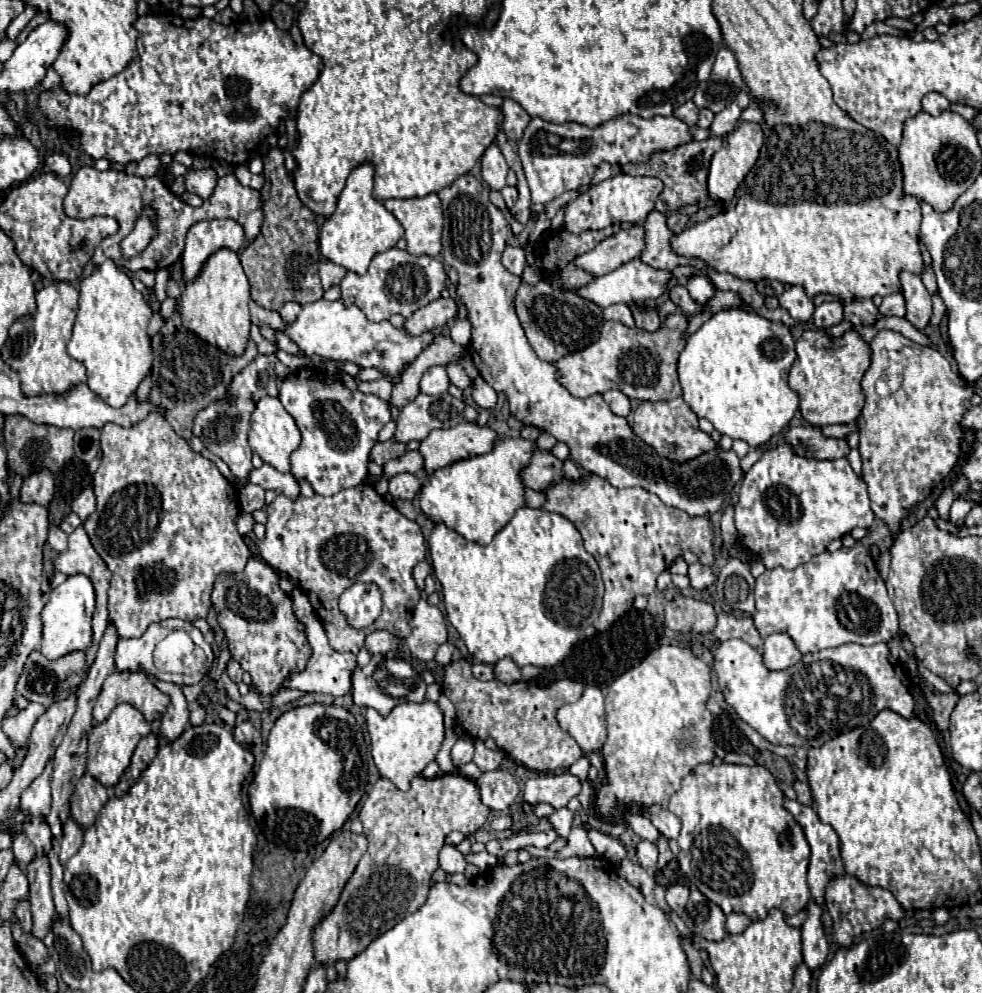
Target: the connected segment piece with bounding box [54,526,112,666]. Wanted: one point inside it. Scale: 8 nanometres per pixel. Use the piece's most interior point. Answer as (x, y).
(80, 558)

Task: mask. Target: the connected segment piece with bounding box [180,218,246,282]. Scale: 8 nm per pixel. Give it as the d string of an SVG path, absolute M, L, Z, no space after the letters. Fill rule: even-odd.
M202 220L188 228L186 246L182 252L184 280L194 280L208 256L218 248L240 250L244 246L244 228L232 220Z

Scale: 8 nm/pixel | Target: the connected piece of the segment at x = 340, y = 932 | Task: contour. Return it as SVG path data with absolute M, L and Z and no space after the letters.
M456 772L442 774L436 778L416 776L408 792L398 790L390 780L378 778L370 788L366 802L360 810L360 822L364 824L364 836L368 838L368 850L358 862L352 878L342 890L342 896L332 910L316 928L314 928L314 952L318 964L334 964L338 960L350 960L356 952L362 952L376 936L384 934L388 928L404 920L412 910L420 908L432 886L432 874L438 870L438 852L444 846L444 838L450 832L472 834L480 830L488 820L490 808L480 802L480 790L474 780L464 778Z

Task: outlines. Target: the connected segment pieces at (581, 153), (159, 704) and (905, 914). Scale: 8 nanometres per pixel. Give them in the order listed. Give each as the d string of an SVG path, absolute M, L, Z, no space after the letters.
M624 114L596 128L574 122L552 124L536 116L530 120L522 140L518 142L518 156L522 160L522 168L532 192L532 210L540 214L544 204L558 198L562 192L588 186L600 162L620 166L626 162L644 162L656 150L676 148L690 140L690 126L674 116L654 116L644 120L640 116Z
M114 672L104 680L94 706L94 720L104 722L116 704L128 702L138 708L150 724L158 724L166 712L168 696L160 692L144 672Z
M840 876L830 880L828 888L826 888L826 908L834 920L832 926L832 940L840 946L840 948L850 948L852 940L858 934L870 932L878 926L882 926L884 920L902 920L902 918L910 918L914 912L912 910L904 910L898 900L892 896L892 892L884 890L884 888L868 888L864 884L860 884L860 880L856 880L854 876Z

